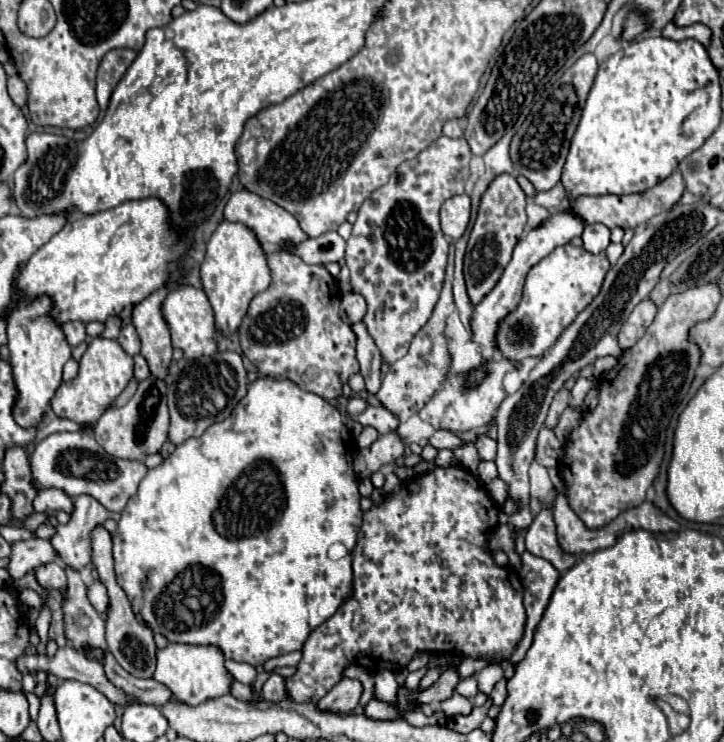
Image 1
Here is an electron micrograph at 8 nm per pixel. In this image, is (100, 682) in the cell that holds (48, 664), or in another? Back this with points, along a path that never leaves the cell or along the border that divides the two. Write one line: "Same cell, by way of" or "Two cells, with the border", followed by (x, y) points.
Same cell, by way of (75, 674)

